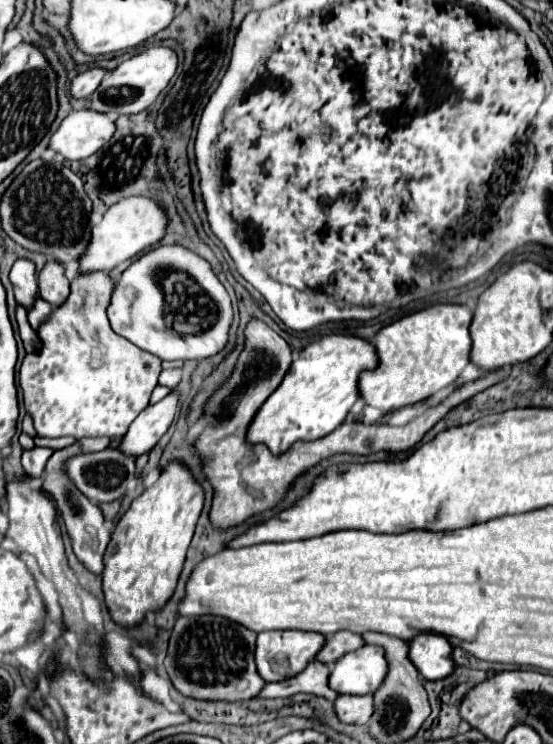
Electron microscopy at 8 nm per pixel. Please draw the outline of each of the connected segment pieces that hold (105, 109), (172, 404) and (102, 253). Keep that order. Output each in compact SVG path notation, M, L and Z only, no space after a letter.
M166 46L148 48L142 54L122 62L116 70L110 72L110 76L102 80L100 88L90 96L90 108L110 116L112 120L116 120L122 114L142 112L156 102L156 98L162 94L162 90L176 74L176 68L178 68L178 54L174 48L166 48Z
M170 392L160 402L146 406L144 412L140 412L140 416L132 422L132 426L124 434L120 450L130 456L150 452L176 418L178 398L180 398L178 392Z
M130 196L124 198L104 214L102 222L92 228L92 240L78 262L78 272L92 272L92 270L112 270L116 264L122 264L134 258L138 252L144 252L156 246L168 230L168 214L166 210L148 196Z

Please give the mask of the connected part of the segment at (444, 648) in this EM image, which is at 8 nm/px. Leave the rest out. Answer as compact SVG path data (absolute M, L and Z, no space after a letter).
M416 636L410 640L410 660L426 680L442 680L456 668L452 646L444 636Z

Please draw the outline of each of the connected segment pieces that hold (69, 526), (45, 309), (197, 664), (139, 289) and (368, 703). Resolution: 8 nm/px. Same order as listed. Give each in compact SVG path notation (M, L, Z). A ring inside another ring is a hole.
M110 438L76 440L72 446L62 448L62 450L58 450L58 452L52 454L52 458L50 458L48 464L46 464L46 478L44 478L44 490L54 498L56 508L60 510L60 514L62 514L62 518L64 518L68 536L72 538L74 554L76 554L78 560L80 560L90 572L94 572L94 574L102 574L102 568L104 568L104 550L106 550L106 546L108 546L110 532L104 528L102 510L100 510L96 504L92 504L82 492L78 492L76 486L66 478L66 474L64 474L64 462L66 462L70 456L86 454L86 452L96 452L96 450L106 448L108 444L110 444Z
M36 296L36 302L34 302L32 308L28 310L28 320L30 320L30 324L34 326L34 330L38 330L40 322L42 322L50 312L52 312L52 306L50 306L46 300L42 300L40 296Z
M190 616L178 618L168 654L164 660L172 684L190 698L202 700L248 700L260 694L264 680L254 664L256 632L220 616Z
M158 246L134 260L120 276L108 306L112 330L162 360L204 360L216 356L228 344L232 316L230 296L212 272L210 264L184 246Z
M372 694L366 696L340 696L336 700L336 714L348 724L368 724L374 712Z

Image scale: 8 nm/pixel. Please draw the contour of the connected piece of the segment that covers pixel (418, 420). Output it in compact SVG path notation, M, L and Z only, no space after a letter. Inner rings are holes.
M250 320L246 326L246 346L244 352L240 354L238 366L234 368L234 374L230 376L228 382L220 386L220 390L212 396L212 400L206 406L206 416L208 416L208 426L200 434L196 448L200 454L206 458L204 472L208 480L212 482L214 488L214 504L210 510L210 520L218 528L230 528L242 524L248 516L272 508L276 502L280 502L292 484L292 480L302 474L306 468L318 464L320 460L340 454L340 452L350 452L350 454L374 454L380 450L388 452L402 452L408 450L410 446L418 444L422 436L440 420L446 416L448 410L460 406L464 400L470 400L476 392L482 392L484 388L490 388L500 382L502 370L488 372L480 376L478 380L464 382L450 390L438 404L428 406L420 416L412 418L404 426L366 426L362 422L350 422L338 426L334 432L320 440L312 440L312 444L292 444L288 452L280 456L272 456L268 452L266 444L258 444L258 450L252 450L252 446L246 442L246 430L260 410L260 406L268 400L268 396L280 386L286 370L290 368L292 362L292 352L290 346L284 338L280 338L270 326L266 326L262 320Z

